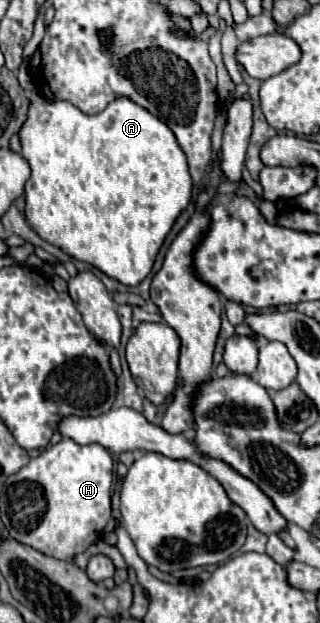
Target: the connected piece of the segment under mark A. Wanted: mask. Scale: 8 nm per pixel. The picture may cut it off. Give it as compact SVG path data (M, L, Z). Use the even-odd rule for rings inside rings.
M32 91L30 93L30 107L28 107L28 117L24 121L24 125L20 127L18 131L20 135L20 145L22 145L22 151L20 155L28 161L30 165L30 179L26 181L26 187L24 187L24 195L26 195L26 209L24 209L24 217L28 221L28 225L44 239L48 241L50 245L62 249L66 255L78 259L78 261L84 261L84 263L90 263L92 267L100 269L104 275L120 281L122 285L138 285L150 271L152 271L152 265L154 265L154 259L168 235L168 231L172 229L176 217L188 207L190 199L192 199L192 177L190 177L190 171L188 171L188 163L186 163L186 155L184 151L180 149L174 133L158 119L154 117L152 113L148 113L146 109L142 109L140 105L132 103L130 99L126 97L118 97L114 101L108 103L108 107L98 113L98 115L86 115L82 113L80 109L76 109L74 105L70 105L68 101L48 101L44 99L40 93Z

